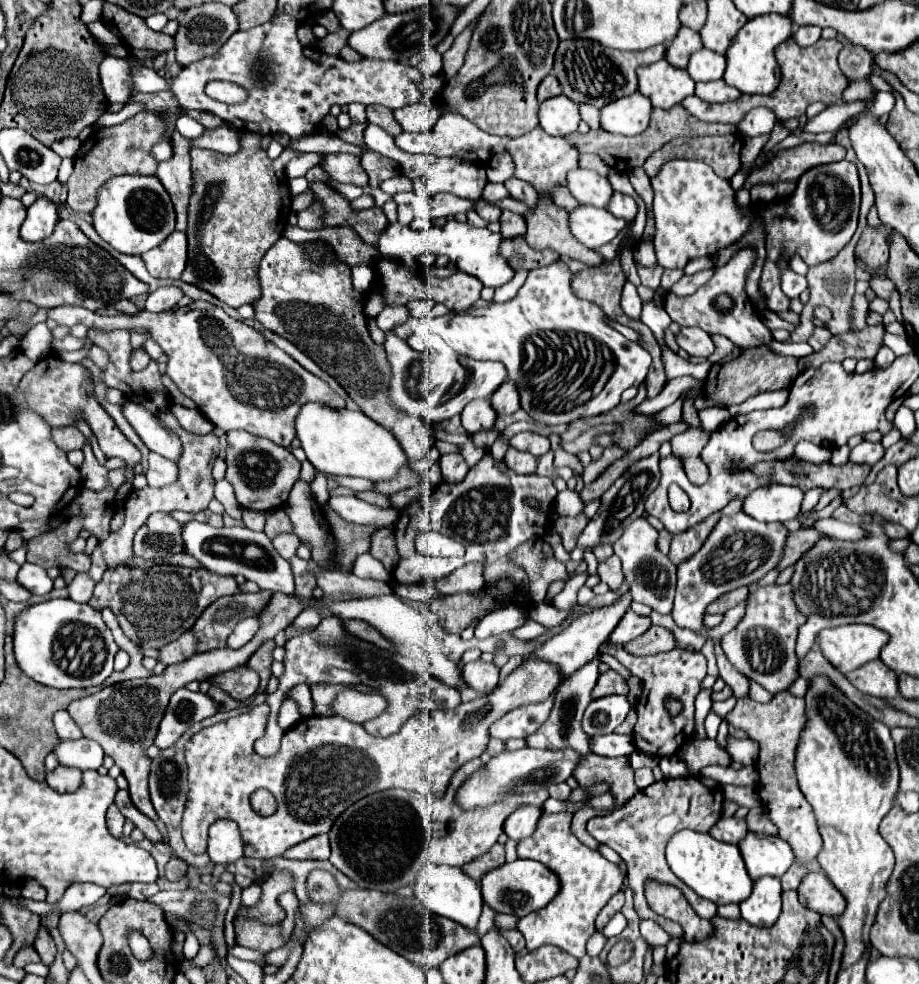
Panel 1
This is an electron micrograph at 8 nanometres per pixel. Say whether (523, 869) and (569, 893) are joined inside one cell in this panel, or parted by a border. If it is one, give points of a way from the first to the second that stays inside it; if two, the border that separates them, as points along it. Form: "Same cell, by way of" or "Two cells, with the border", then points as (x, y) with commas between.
Two cells, with the border (519, 859), (542, 862), (550, 870), (558, 873), (561, 882), (560, 893), (546, 908), (520, 917)

